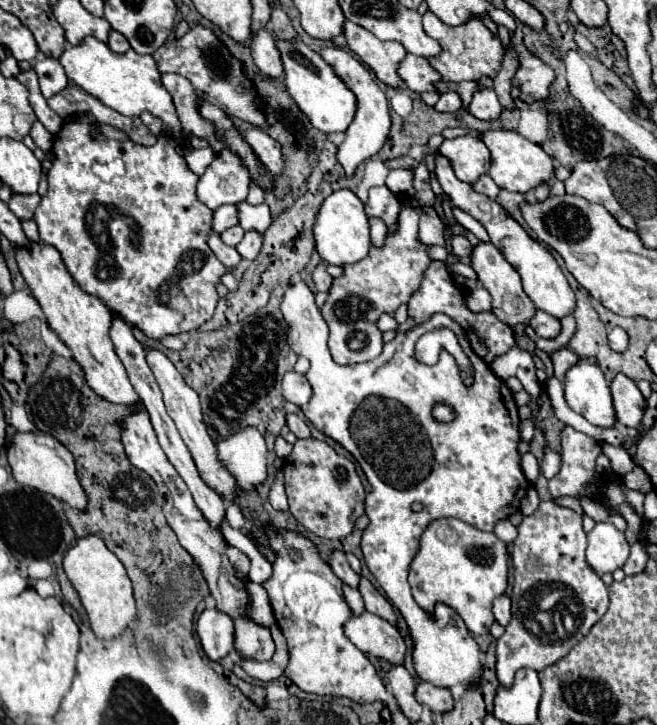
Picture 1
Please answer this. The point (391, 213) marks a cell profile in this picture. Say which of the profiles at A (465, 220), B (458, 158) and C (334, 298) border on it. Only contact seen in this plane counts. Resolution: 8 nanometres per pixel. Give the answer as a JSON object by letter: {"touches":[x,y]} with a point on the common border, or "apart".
{"A":"apart","B":"apart","C":{"touches":[396,219]}}

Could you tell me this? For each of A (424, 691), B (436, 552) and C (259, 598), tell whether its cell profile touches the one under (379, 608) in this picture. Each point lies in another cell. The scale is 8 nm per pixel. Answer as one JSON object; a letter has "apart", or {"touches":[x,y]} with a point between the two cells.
{"A":"apart","B":"apart","C":"apart"}

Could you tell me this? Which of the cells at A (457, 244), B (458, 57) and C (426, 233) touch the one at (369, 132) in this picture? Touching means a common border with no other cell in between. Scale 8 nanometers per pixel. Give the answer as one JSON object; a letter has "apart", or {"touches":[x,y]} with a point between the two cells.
{"A":"apart","B":"apart","C":"apart"}

